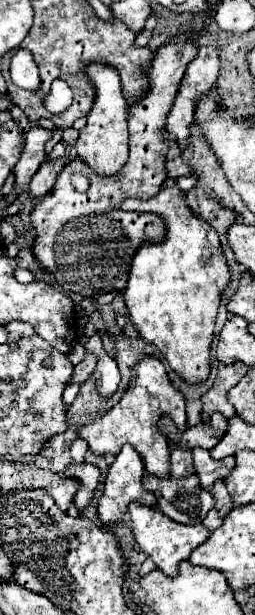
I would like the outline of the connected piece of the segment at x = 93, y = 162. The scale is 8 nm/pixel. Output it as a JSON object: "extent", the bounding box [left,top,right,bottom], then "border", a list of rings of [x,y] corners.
{"extent":[76,63,128,177],"border":[[[92,63],[86,69],[90,81],[96,85],[98,97],[106,105],[94,105],[90,115],[88,115],[88,125],[80,131],[80,137],[76,141],[76,155],[80,161],[84,161],[88,167],[94,169],[100,177],[110,177],[116,175],[128,161],[128,127],[126,127],[126,101],[122,97],[120,89],[120,77],[116,69],[102,65],[102,63]]]}

